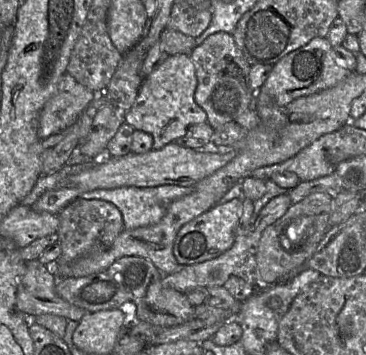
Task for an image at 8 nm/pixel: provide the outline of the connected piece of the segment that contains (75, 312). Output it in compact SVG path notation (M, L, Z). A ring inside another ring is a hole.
M38 259L26 262L25 273L17 290L17 309L28 317L35 318L43 314L54 314L68 321L80 322L88 312L61 298L56 292L56 282L57 277L51 266L42 264Z

